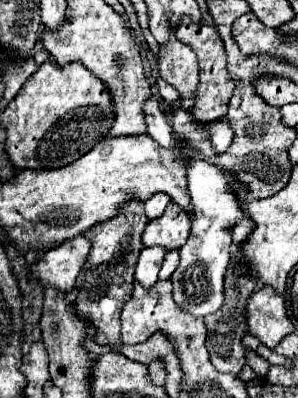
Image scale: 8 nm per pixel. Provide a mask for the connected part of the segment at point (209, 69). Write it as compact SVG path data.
M182 18L182 26L178 26L176 30L176 38L180 42L192 42L192 50L196 52L196 58L200 64L200 84L194 92L194 106L188 110L188 114L192 116L192 120L200 124L220 120L222 116L226 116L226 106L234 90L234 80L226 70L226 52L216 28L206 24L192 24L188 22L188 18Z

